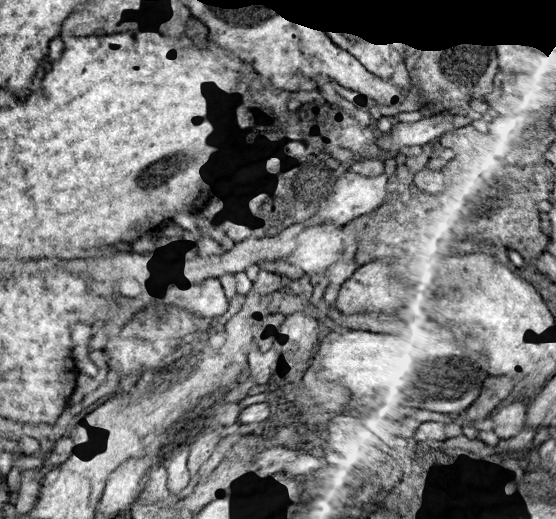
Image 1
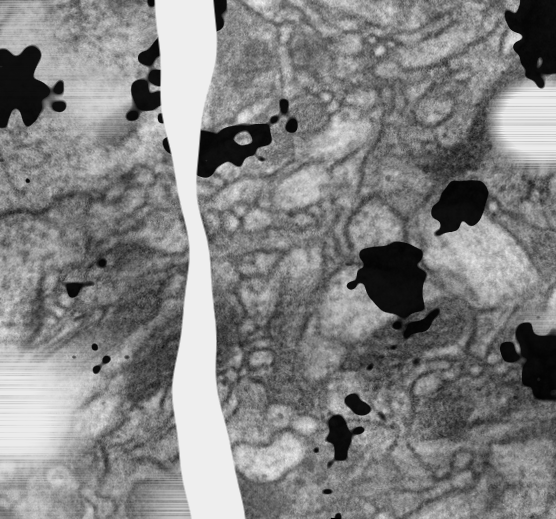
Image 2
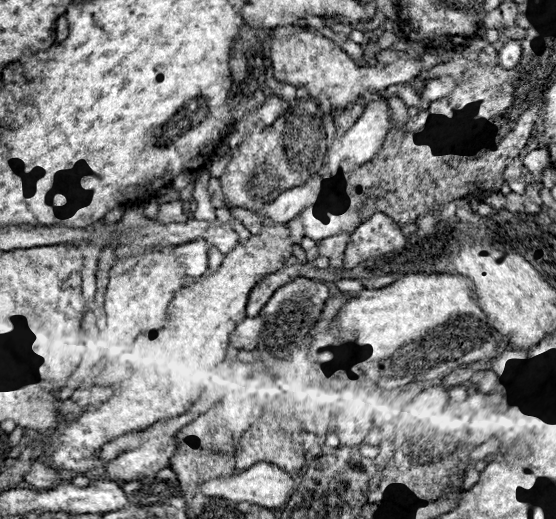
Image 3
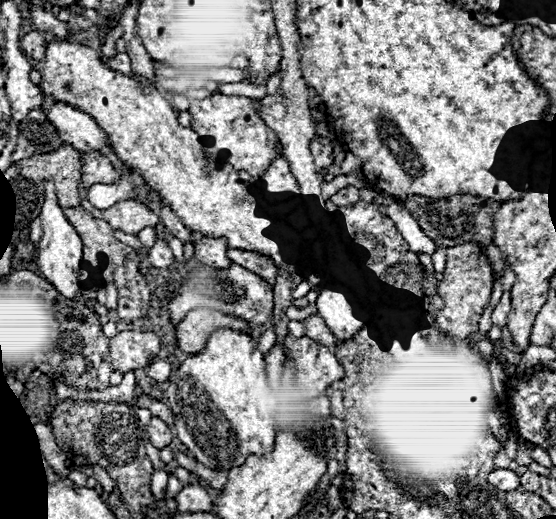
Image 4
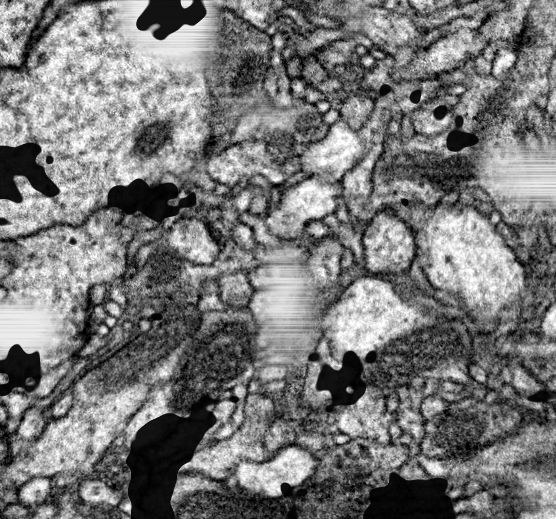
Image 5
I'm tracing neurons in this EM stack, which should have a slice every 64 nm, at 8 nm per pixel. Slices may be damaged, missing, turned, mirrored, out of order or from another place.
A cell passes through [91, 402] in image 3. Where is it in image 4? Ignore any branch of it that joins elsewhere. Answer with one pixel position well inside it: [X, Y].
[121, 63]

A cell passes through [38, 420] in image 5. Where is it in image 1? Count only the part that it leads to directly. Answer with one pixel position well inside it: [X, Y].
[28, 494]

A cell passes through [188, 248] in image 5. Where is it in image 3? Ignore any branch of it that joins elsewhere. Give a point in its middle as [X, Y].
[195, 254]

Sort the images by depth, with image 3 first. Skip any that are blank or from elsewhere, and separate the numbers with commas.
3, 4, 1, 2, 5

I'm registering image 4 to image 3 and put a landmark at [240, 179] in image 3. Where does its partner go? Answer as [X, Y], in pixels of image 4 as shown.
[361, 222]

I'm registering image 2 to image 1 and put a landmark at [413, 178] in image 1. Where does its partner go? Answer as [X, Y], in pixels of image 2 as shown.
[412, 108]

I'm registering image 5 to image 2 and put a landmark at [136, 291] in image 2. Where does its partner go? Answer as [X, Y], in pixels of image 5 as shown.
[177, 302]

